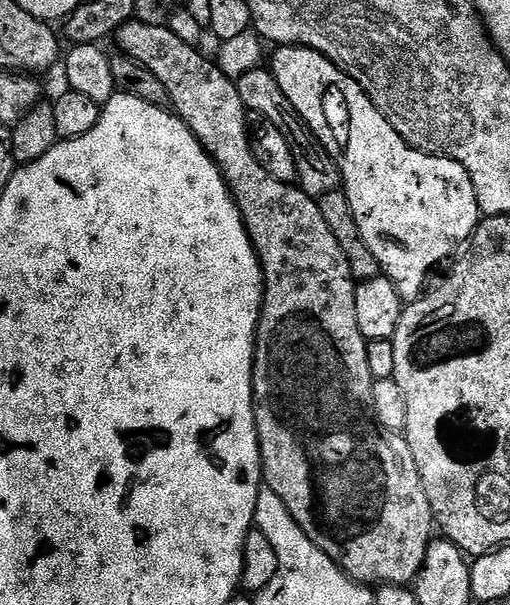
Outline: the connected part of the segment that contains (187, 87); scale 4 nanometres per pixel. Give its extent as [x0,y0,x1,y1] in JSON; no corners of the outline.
[117,17,436,587]

